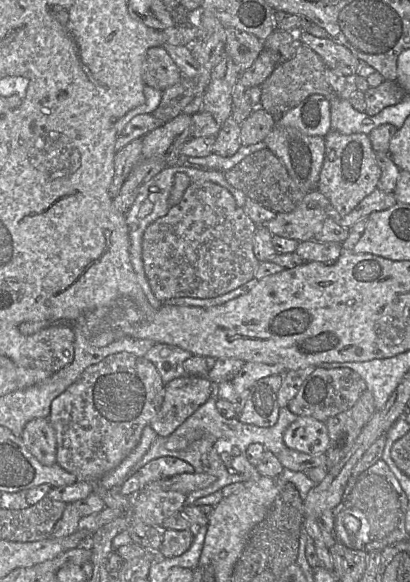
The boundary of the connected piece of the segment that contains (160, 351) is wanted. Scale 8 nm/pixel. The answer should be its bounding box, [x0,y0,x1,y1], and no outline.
[143,343,192,386]

